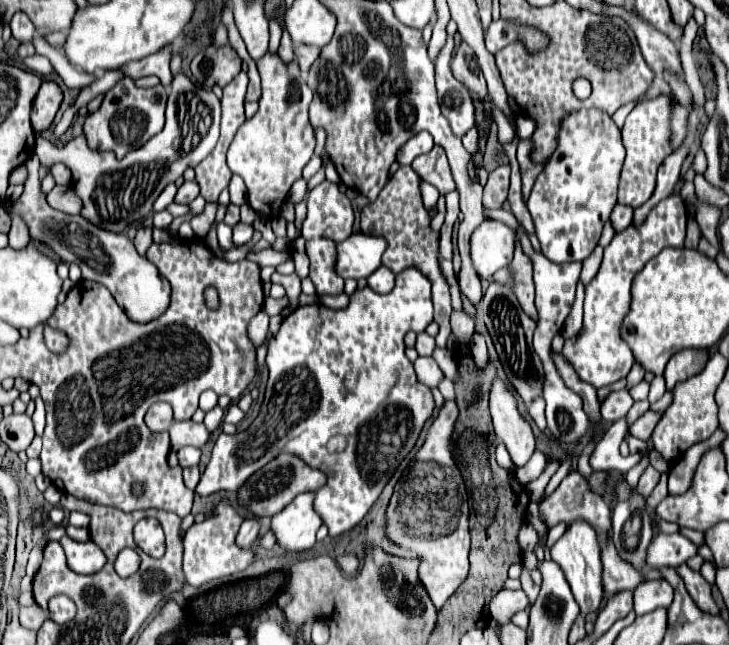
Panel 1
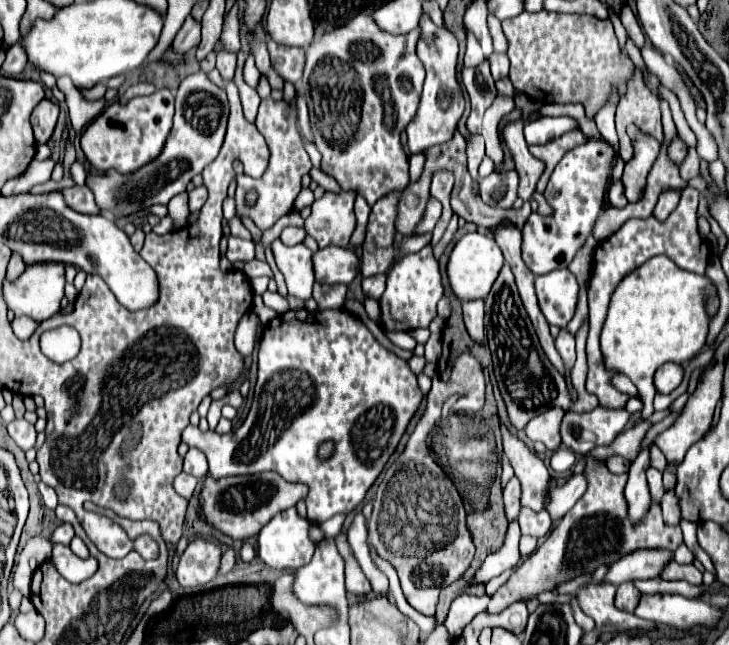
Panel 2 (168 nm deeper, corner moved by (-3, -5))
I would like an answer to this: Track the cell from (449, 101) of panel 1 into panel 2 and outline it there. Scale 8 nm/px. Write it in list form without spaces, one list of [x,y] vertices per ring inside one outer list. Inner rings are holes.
[[[423,15],[419,29],[421,29],[421,35],[417,41],[417,55],[427,71],[427,77],[425,77],[423,93],[419,99],[419,109],[405,129],[407,131],[407,145],[409,145],[411,153],[421,153],[427,147],[441,145],[441,143],[449,141],[453,137],[453,131],[457,129],[457,123],[459,123],[463,109],[465,109],[463,91],[461,91],[461,85],[457,83],[459,45],[457,45],[455,35],[445,27],[437,27],[427,15]]]

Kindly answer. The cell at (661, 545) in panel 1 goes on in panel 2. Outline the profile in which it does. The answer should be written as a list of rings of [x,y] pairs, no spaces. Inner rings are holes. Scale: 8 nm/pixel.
[[[639,549],[639,553],[631,553],[631,557],[623,557],[623,561],[615,561],[609,567],[603,583],[621,585],[637,579],[653,579],[659,577],[659,569],[671,559],[671,553],[663,553],[663,549]]]

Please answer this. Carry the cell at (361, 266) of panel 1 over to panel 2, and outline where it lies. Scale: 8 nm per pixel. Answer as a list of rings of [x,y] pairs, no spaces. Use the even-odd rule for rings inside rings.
[[[325,247],[313,253],[315,281],[335,285],[351,283],[359,273],[359,259],[351,247]]]

